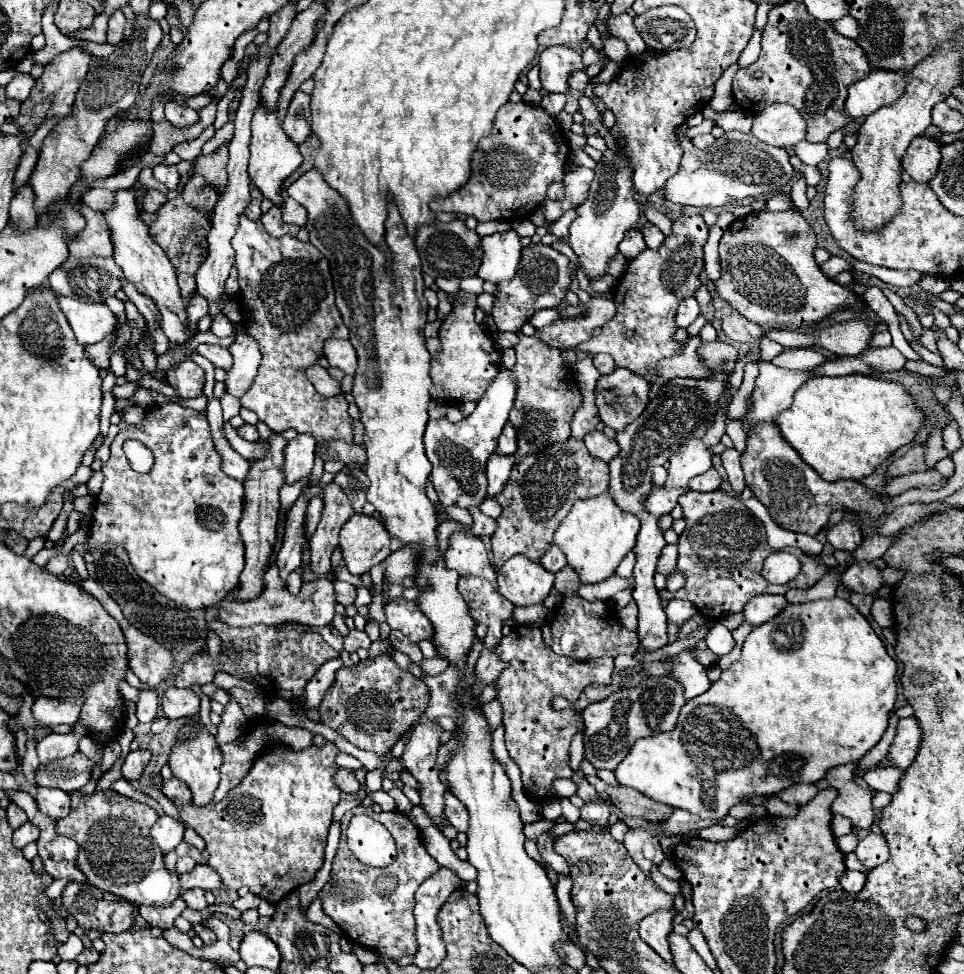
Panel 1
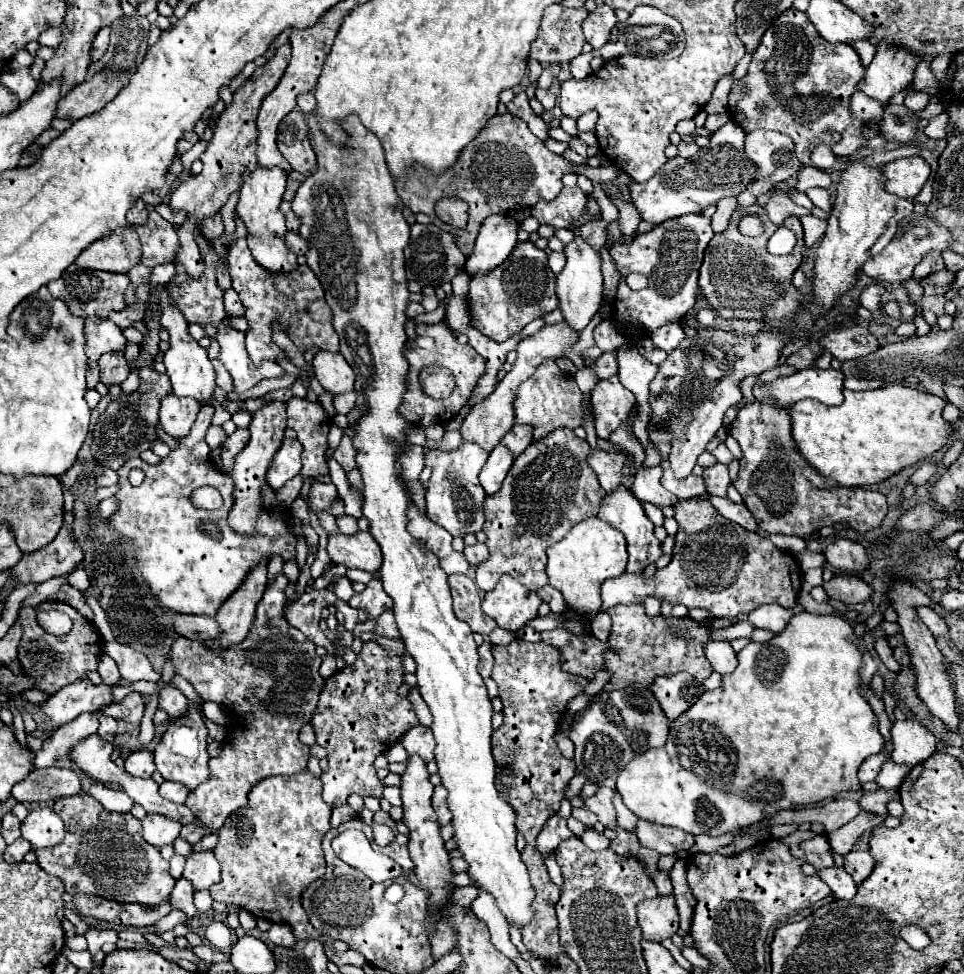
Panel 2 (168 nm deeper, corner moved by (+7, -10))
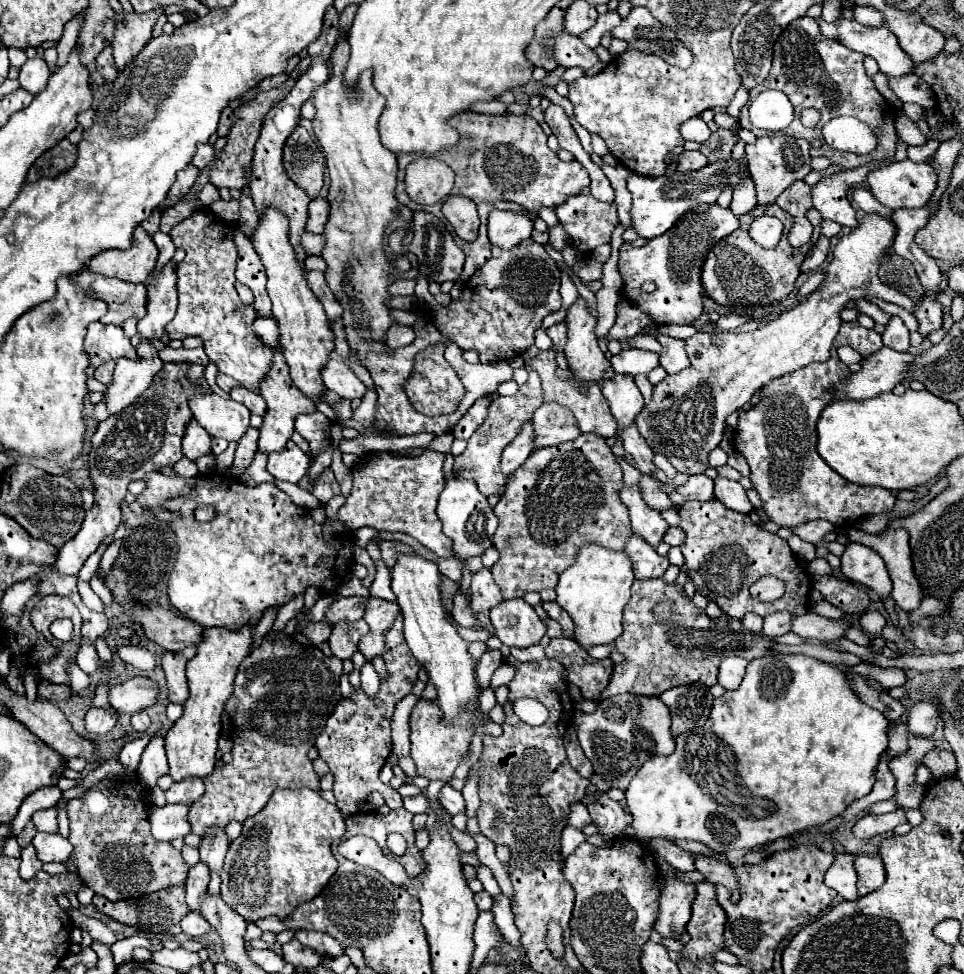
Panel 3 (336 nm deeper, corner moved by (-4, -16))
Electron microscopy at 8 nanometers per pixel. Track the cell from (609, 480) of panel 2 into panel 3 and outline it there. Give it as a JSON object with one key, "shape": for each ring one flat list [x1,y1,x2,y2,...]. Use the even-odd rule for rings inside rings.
{"shape":[[634,484,634,486,622,486,620,490,620,500,628,506,630,510,630,522,632,522,632,530,642,536,648,544,656,546,666,530,670,528,668,522,662,518,662,514,654,508,650,508,644,498,642,498,642,492,640,492,640,486]]}

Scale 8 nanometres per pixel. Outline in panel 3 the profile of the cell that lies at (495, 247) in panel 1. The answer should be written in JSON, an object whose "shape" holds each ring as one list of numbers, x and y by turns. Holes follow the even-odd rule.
{"shape":[[492,210,488,218,488,238,492,246,502,250,516,248,522,240,530,238,534,222,518,212]]}

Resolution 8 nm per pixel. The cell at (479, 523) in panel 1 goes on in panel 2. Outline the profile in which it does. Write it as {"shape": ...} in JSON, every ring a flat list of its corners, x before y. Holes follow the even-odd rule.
{"shape":[[473,544,473,546,467,546,463,554,465,554,465,558,467,558,467,562,469,562,471,568,473,568,473,566,479,566,481,562,485,562,485,560,489,558,489,550,487,550,485,544]]}

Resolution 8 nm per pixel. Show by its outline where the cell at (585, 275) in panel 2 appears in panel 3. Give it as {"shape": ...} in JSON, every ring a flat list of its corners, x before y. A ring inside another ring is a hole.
{"shape":[[578,296,566,314,568,342,564,346,568,364,576,370,576,382,600,380,602,372,610,366,596,344,596,324,598,318,590,312,588,302]]}

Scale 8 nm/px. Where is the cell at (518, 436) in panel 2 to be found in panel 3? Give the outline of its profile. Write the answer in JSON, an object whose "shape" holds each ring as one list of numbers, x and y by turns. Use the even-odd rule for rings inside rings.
{"shape":[[542,404,534,412,532,426,534,426,534,450,568,442,580,436,572,412,560,404]]}

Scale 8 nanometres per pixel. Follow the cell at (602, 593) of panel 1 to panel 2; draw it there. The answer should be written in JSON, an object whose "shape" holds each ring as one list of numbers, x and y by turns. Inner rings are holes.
{"shape":[[709,498,681,500,675,508,679,524,673,560,665,568,647,578,643,573,627,573,607,580,601,588,603,610,615,604,644,603,645,596,665,598,671,604,685,604,687,608,705,608,715,616,749,614,761,604,779,604,793,608,801,590,801,570,797,560,773,546,767,538,747,532,737,524,721,518,711,506]]}

